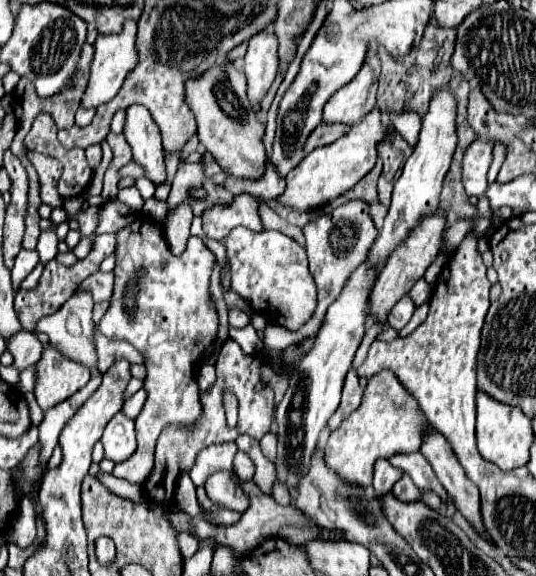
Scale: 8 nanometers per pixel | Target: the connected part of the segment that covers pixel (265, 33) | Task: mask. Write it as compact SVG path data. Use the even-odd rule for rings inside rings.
M266 28L254 34L248 42L244 56L244 74L248 80L250 102L260 102L272 86L278 70L278 40L276 34Z

